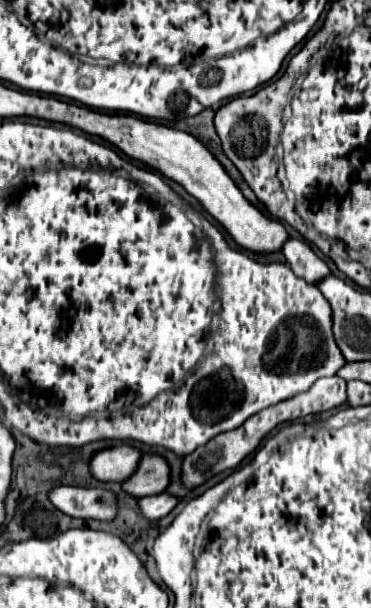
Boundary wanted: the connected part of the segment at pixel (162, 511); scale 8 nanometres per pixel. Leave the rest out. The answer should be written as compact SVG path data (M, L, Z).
M168 493L140 499L140 509L142 509L144 517L148 517L150 521L158 521L158 519L166 517L176 505L178 505L178 499L174 495L168 495Z

